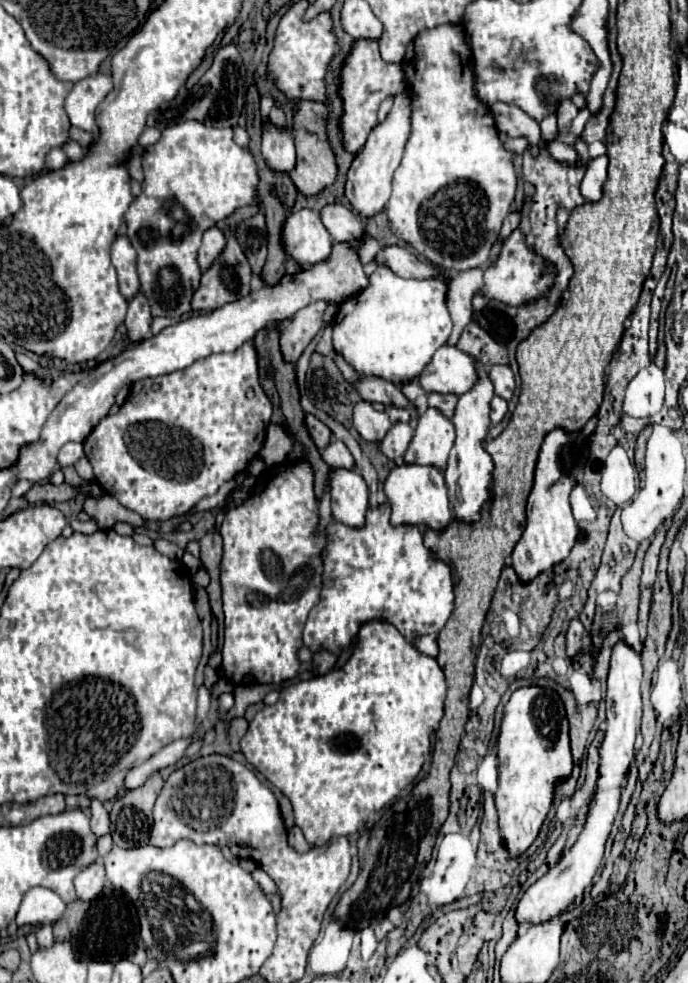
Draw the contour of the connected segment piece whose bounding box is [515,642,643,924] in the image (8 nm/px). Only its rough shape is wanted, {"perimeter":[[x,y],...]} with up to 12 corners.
{"perimeter":[[611,656],[607,732],[575,844],[523,894],[543,922],[591,884],[611,834],[641,722],[641,658]]}

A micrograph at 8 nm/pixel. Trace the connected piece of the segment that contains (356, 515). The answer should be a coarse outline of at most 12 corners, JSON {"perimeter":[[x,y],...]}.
{"perimeter":[[331,472],[333,518],[363,528],[369,490],[361,474]]}

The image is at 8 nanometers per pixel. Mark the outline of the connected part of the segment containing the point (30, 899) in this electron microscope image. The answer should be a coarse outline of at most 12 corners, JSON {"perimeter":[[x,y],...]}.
{"perimeter":[[47,888],[29,890],[17,924],[57,924],[65,902]]}

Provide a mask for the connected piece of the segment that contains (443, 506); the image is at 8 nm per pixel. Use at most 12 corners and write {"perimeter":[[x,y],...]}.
{"perimeter":[[433,466],[385,480],[391,524],[445,530],[447,486]]}

